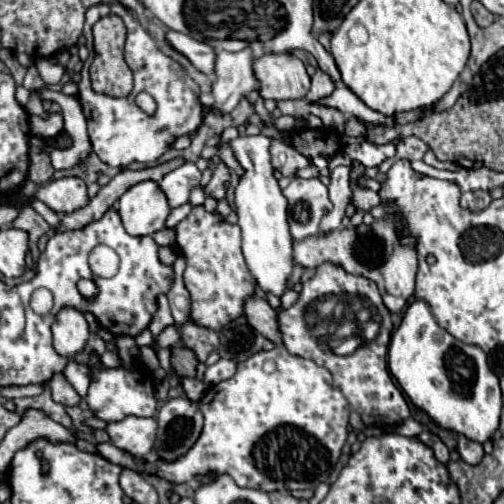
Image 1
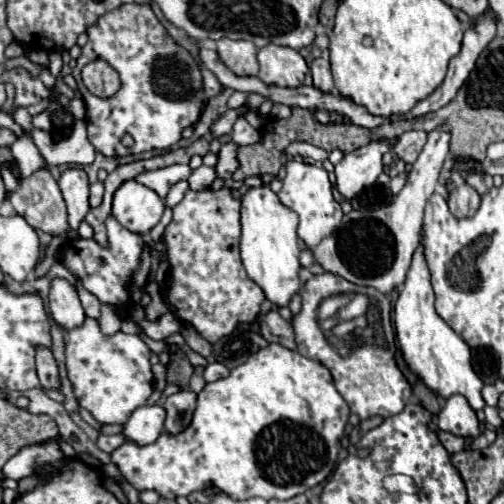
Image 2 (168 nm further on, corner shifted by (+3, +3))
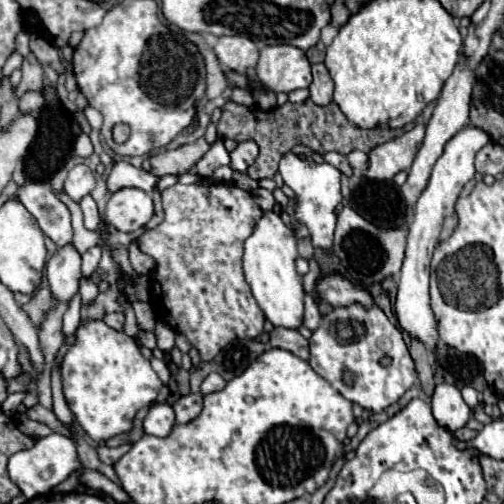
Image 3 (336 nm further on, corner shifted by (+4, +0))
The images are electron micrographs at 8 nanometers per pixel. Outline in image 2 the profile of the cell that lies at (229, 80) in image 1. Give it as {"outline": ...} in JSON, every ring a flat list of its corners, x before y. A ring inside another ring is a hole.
{"outline":[[219,40,217,42,219,58,227,68,237,76,257,76,257,48,247,40]]}

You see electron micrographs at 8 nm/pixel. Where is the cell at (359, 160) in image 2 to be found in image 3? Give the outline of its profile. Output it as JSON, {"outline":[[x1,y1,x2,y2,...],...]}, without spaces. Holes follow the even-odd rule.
{"outline":[[416,123,416,127,402,137,372,147,368,151,368,167,364,171,364,177,372,181,386,181,392,179,398,171,406,171,412,165,422,139,424,125]]}

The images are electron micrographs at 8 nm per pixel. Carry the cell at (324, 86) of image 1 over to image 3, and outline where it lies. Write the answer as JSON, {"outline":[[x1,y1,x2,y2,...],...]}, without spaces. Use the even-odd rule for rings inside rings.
{"outline":[[324,63,312,65,312,83,310,83,310,99,316,105,328,105,332,101,332,91,334,91,334,81,326,69]]}

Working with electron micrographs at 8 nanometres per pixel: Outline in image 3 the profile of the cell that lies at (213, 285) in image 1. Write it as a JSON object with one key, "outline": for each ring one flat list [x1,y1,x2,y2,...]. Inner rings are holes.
{"outline":[[200,181,194,185,176,183,174,187,162,191,162,205,166,213,164,221,156,229,144,231,138,239,140,249,156,261,156,269,152,273,152,293,164,313,162,321,166,321,174,331,186,335,200,351,202,361,212,361,226,343,234,339,256,339,262,333,266,317,242,273,242,245,254,229,258,215,262,215,262,209,256,205,252,193,232,183,216,181]]}

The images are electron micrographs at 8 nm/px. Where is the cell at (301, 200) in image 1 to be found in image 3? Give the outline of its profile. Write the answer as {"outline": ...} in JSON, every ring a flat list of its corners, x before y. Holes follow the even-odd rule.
{"outline":[[286,153,280,159,280,175,284,183,294,191,294,223,308,227,310,241,316,249,328,249,336,227,336,207,342,201,340,195,340,171,330,163,316,163,300,159,294,153]]}

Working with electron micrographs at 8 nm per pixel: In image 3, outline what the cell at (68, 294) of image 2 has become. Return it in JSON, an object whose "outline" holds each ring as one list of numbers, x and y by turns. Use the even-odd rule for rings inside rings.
{"outline":[[72,245,58,249,46,265,46,275,52,297,60,303,70,303,78,291,78,281,82,275,80,253]]}

